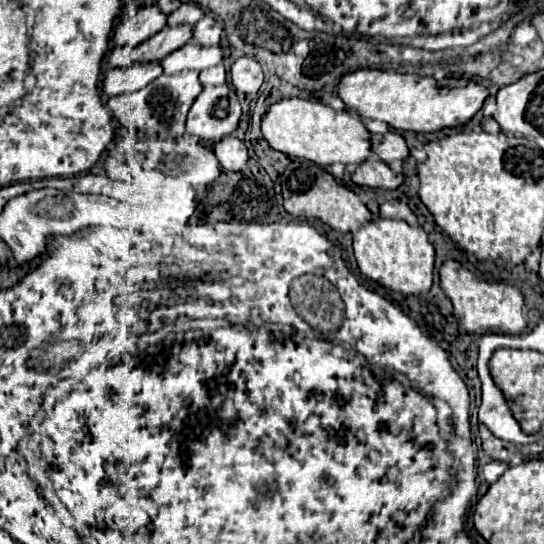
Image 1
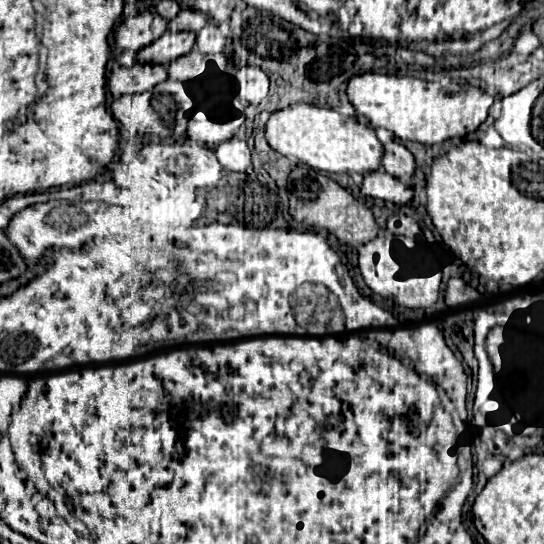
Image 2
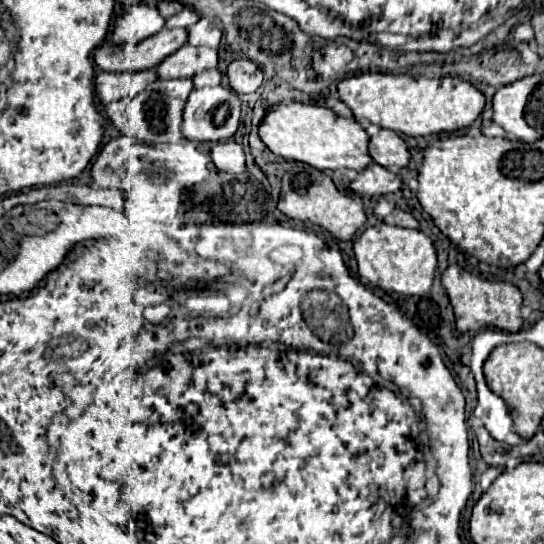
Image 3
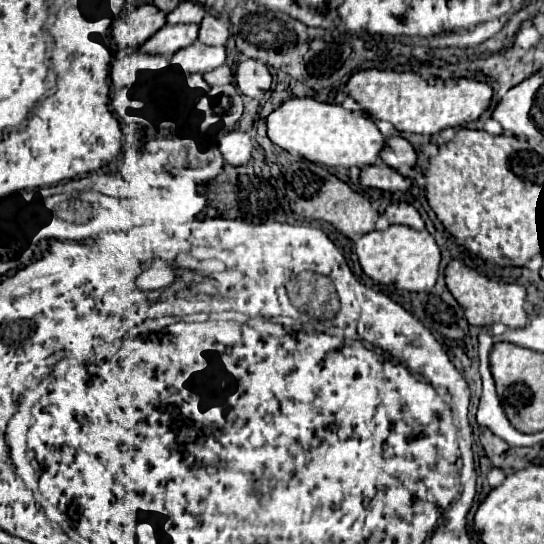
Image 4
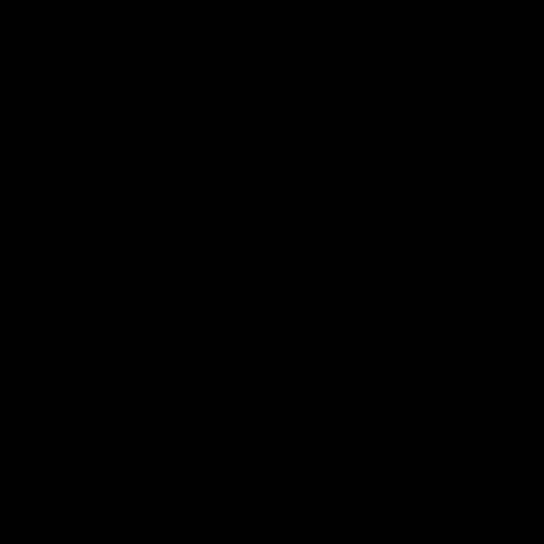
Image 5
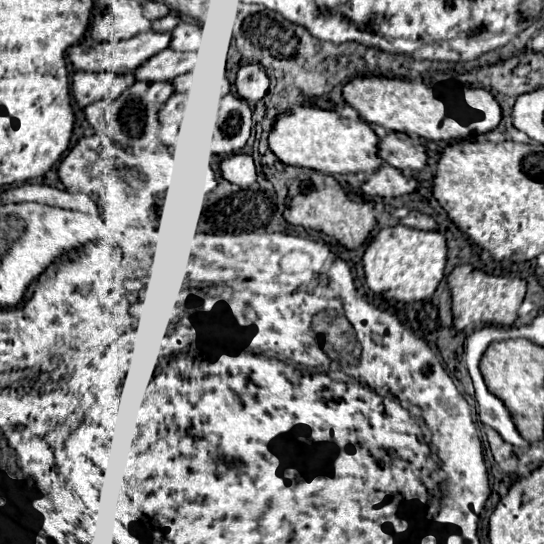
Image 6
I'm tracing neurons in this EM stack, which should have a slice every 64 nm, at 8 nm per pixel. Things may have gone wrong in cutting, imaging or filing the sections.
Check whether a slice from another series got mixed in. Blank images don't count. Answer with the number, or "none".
none

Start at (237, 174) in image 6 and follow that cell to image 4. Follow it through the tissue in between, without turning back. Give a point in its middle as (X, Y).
(236, 146)

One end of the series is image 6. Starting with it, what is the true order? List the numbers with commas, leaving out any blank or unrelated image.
6, 3, 1, 2, 4

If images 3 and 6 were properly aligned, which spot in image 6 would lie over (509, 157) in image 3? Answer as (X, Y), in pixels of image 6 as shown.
(537, 159)

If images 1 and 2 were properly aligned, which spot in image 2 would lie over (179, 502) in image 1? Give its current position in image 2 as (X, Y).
(177, 484)

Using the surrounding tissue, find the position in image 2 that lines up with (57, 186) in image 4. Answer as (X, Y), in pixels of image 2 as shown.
(58, 191)

